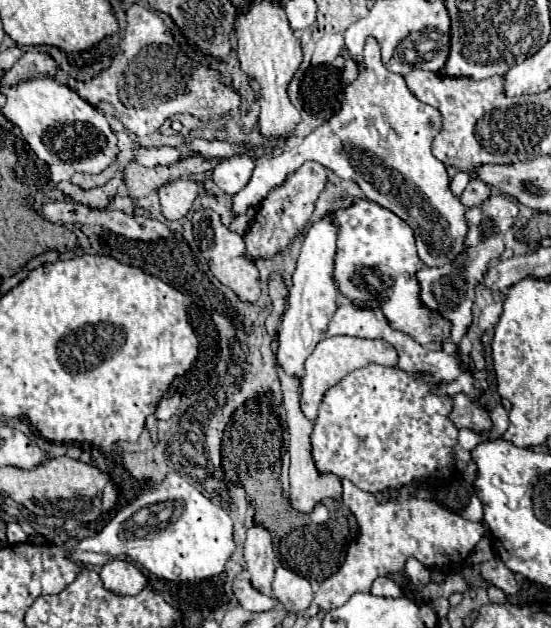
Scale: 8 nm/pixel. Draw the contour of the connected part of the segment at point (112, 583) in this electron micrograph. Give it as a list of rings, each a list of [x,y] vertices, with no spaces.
[[[119,559],[105,563],[99,577],[103,581],[103,587],[115,595],[137,595],[147,583],[143,573],[133,563]]]

